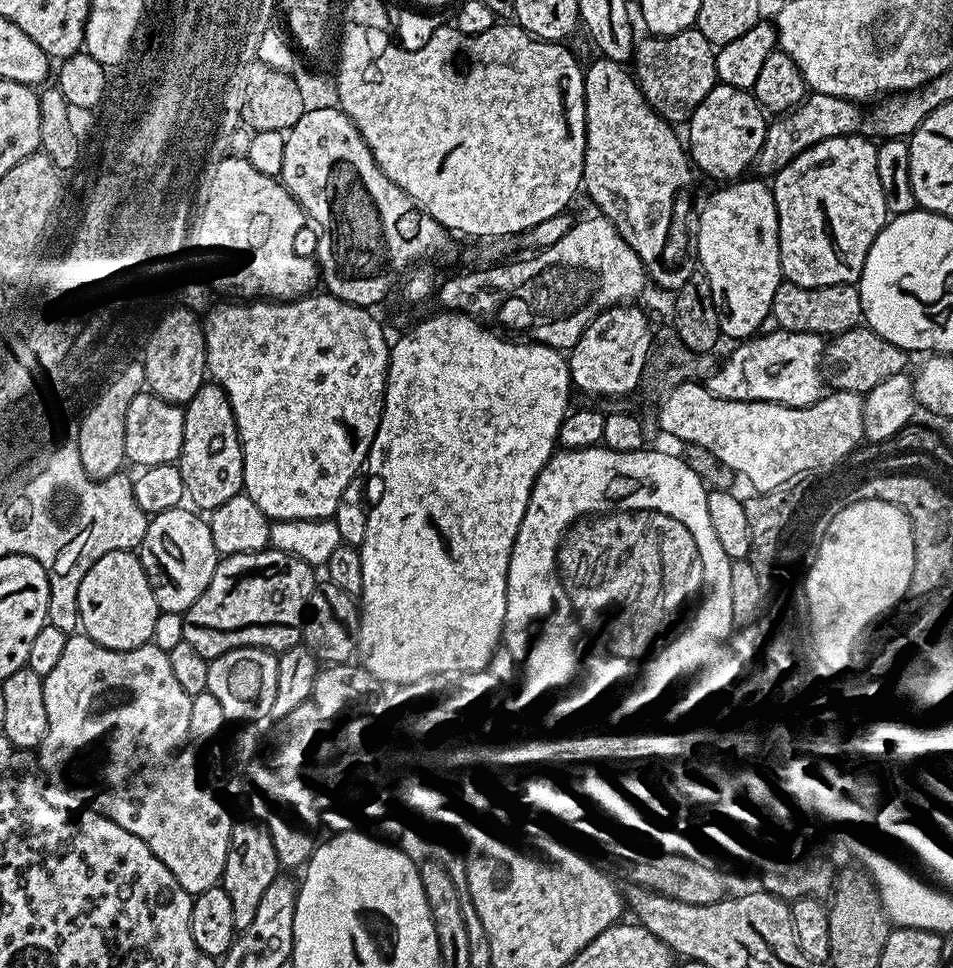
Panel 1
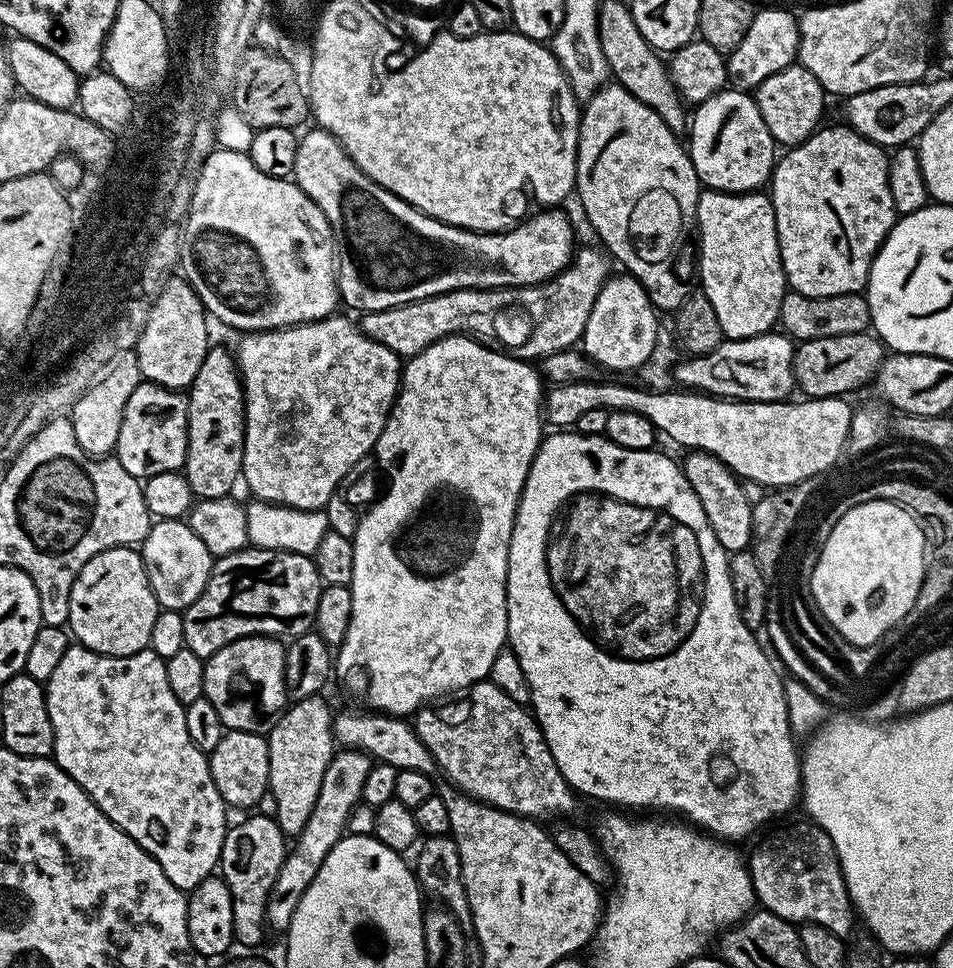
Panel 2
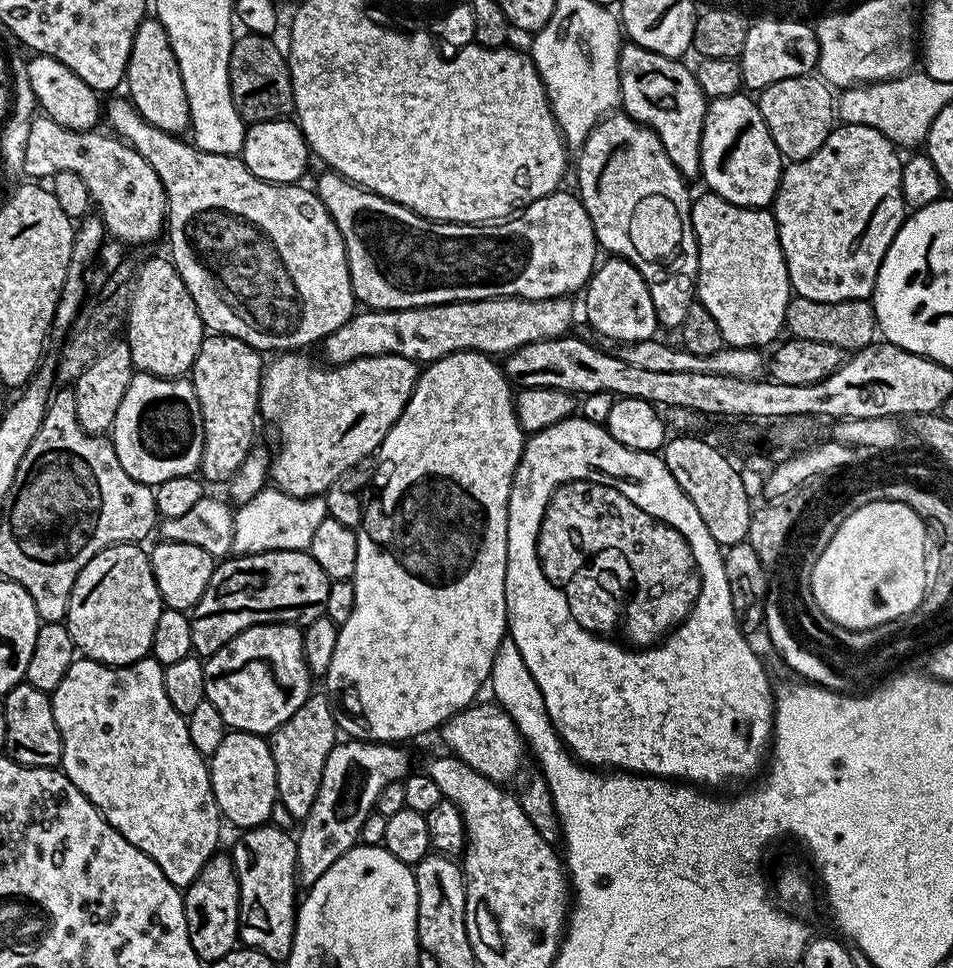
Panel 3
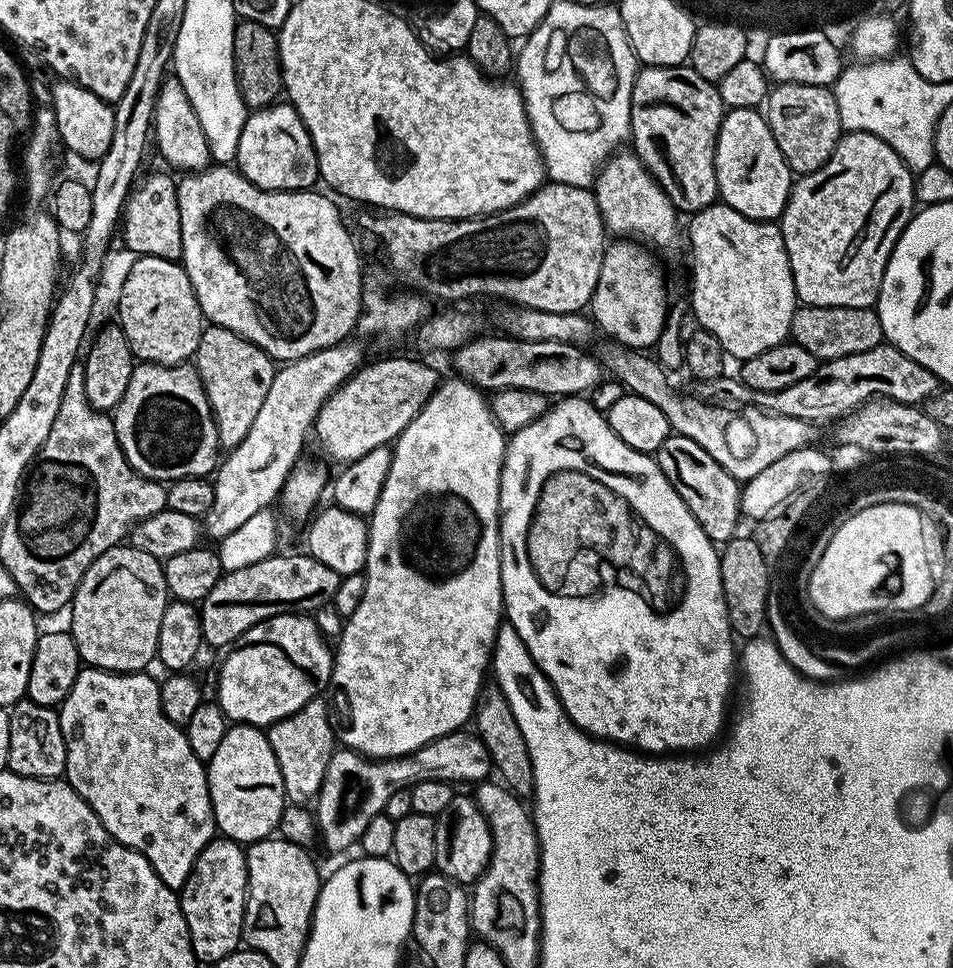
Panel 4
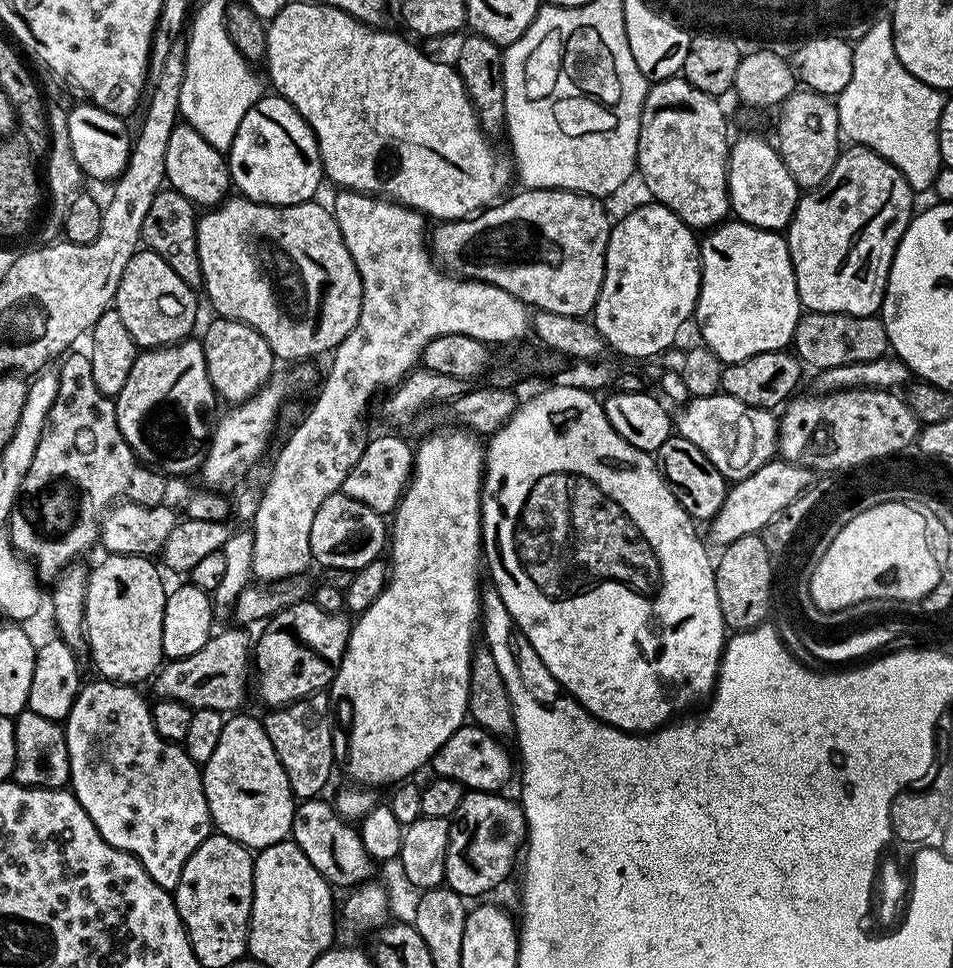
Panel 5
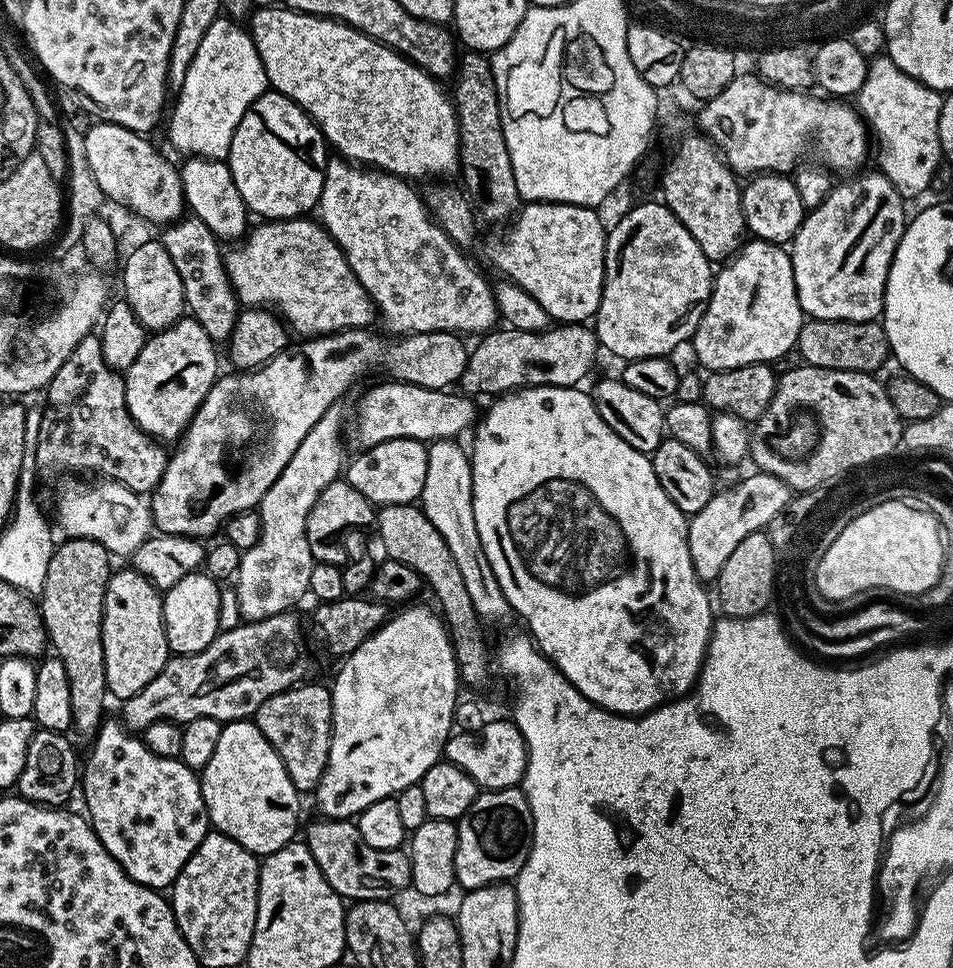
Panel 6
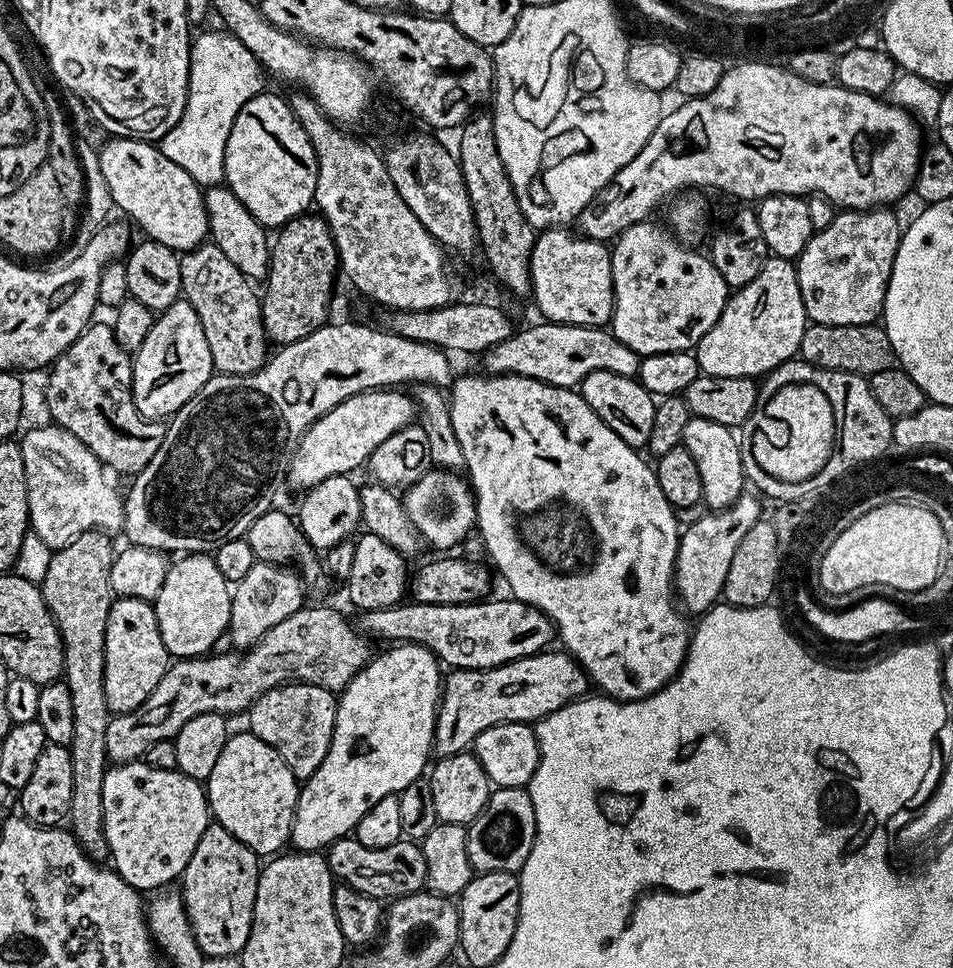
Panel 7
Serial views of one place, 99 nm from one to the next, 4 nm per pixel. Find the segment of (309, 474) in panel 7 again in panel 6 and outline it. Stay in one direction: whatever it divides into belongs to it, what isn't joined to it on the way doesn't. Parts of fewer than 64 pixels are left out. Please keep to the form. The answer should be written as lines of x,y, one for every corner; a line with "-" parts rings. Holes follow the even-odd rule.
387,382
388,384
376,384
360,400
356,408
356,440
361,449
373,448
382,442
390,442
394,438
410,438
411,440
450,440
459,437
459,432
464,432
473,427
478,420
476,412
477,402
471,395
457,394
452,390
439,388
423,388
417,384
405,384
403,382

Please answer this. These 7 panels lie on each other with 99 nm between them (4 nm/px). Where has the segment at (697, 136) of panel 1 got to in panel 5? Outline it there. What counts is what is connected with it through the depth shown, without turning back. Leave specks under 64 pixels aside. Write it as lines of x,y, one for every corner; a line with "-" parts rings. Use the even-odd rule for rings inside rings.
740,136
731,141
728,149
728,196
732,200
731,211
735,219
741,220
755,228
765,228
771,232
780,232
787,229
792,221
796,203
800,200
802,192
790,176
790,172
783,164
777,149
767,144
760,136

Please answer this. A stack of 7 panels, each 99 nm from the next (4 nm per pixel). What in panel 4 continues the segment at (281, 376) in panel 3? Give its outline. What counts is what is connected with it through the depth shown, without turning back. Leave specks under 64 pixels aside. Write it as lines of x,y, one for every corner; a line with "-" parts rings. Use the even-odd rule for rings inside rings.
392,356
389,360
365,363
320,407
314,423
314,440
316,436
329,461
339,462
351,462
362,458
362,454
370,454
370,450
391,445
414,422
441,382
442,376
420,360

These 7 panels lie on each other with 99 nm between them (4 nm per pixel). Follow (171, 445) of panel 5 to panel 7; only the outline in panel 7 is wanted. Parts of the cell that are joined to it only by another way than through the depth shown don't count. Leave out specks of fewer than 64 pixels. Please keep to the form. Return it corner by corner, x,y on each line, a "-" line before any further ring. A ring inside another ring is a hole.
183,298
175,300
153,319
146,342
132,356
132,397
136,411
147,420
171,418
206,386
213,374
210,346
206,346
206,334
202,334
202,322
198,322
194,306

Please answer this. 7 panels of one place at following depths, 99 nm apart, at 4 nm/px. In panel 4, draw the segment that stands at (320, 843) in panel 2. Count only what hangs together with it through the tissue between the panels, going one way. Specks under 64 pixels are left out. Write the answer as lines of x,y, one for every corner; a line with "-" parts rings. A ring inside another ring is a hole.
472,730
451,732
442,738
434,738
434,742
393,760
373,760
351,750
333,751
330,766
326,766
326,778
322,782
320,792
314,801
314,815
319,839
321,841
324,839
324,844
330,851
344,852
351,844
353,847
359,841
362,830
366,830
366,825
375,816
383,813
386,798
390,798
390,794
401,790
411,790
418,782
430,782
431,780
441,780
451,785
455,785
456,780
461,780
464,784
475,786
489,779
493,772
490,754
480,737

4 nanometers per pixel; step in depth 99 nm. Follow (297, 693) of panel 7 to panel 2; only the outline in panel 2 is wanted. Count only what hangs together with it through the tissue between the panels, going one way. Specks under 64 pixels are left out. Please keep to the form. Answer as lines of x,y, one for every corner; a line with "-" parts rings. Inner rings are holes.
319,695
289,703
280,715
280,721
266,733
270,758
268,790
273,792
278,802
276,825
288,838
299,836
302,826
306,826
306,818
310,818
314,802
318,802
318,790
322,790
326,766
330,766
334,755
334,708
324,699

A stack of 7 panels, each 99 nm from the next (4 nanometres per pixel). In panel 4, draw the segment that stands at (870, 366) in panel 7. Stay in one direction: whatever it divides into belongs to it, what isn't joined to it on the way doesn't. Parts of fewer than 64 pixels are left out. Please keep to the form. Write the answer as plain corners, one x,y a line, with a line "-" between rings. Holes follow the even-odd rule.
800,304
792,315
790,336
795,344
810,350
817,362
846,358
846,354
862,354
862,350
874,350
874,346
885,343
880,313
875,307

